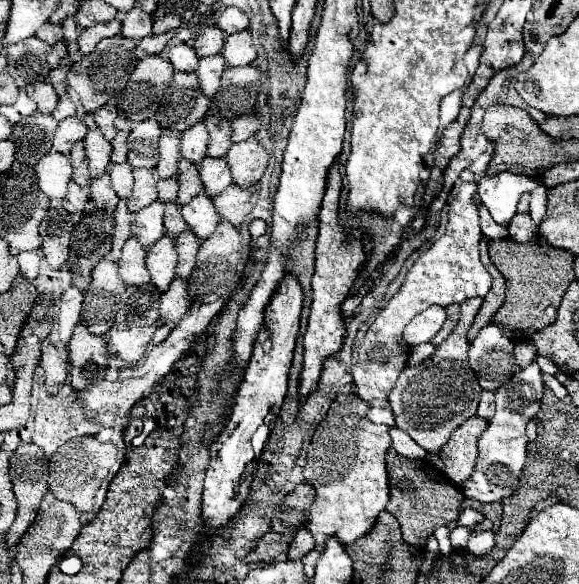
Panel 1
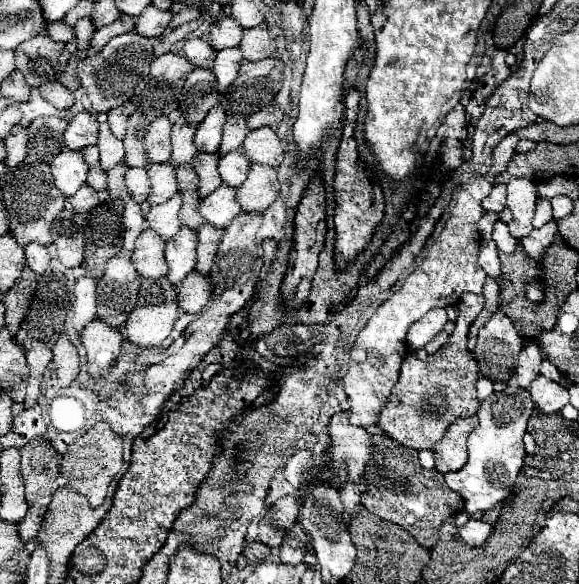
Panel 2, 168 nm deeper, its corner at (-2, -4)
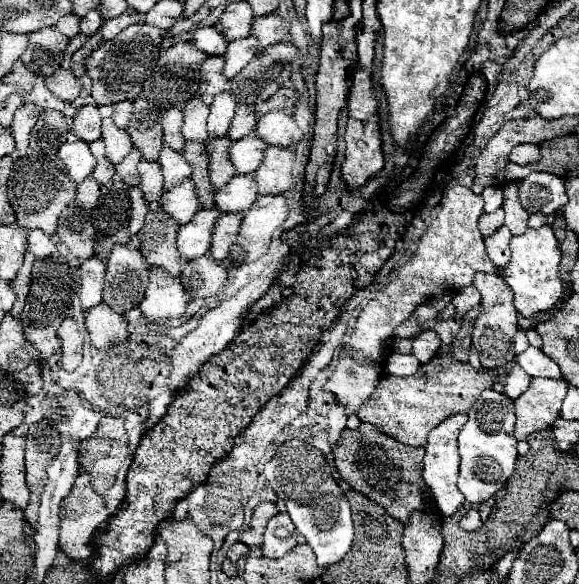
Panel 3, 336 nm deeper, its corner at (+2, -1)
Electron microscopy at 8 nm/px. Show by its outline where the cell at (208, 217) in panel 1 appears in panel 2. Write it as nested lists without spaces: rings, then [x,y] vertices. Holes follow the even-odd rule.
[[[231,186],[217,188],[199,204],[199,214],[205,218],[205,222],[217,228],[227,228],[239,212],[241,206],[235,202],[235,188]]]

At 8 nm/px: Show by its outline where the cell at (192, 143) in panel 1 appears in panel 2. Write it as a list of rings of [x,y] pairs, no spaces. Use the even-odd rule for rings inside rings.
[[[219,104],[205,116],[205,120],[199,124],[197,134],[195,134],[195,144],[199,146],[201,152],[217,152],[219,150],[225,120],[227,120],[227,114]]]

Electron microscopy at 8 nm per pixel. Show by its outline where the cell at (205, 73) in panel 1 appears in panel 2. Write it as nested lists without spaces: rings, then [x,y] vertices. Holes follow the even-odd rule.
[[[227,48],[227,50],[217,52],[215,66],[211,70],[217,76],[217,90],[219,92],[225,92],[231,86],[231,82],[237,78],[241,62],[243,62],[243,54],[239,48]]]

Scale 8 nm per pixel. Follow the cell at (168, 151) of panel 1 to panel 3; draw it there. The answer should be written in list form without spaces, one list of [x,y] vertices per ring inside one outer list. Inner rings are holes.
[[[199,97],[187,101],[185,109],[183,109],[183,127],[181,127],[181,135],[185,141],[207,141],[207,129],[205,129],[205,121],[209,115],[209,107],[201,103]]]

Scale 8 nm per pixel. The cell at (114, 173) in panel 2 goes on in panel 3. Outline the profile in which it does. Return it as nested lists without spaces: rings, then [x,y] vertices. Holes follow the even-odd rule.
[[[131,151],[119,165],[115,165],[115,173],[123,179],[123,183],[127,183],[129,187],[139,183],[139,175],[137,175],[137,163],[141,161],[139,151]]]

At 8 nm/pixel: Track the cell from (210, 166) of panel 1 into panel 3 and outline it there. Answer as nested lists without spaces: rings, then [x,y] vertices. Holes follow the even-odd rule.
[[[251,133],[229,147],[229,159],[239,175],[247,175],[253,173],[255,167],[259,167],[265,149],[267,145],[261,143],[261,139]]]

